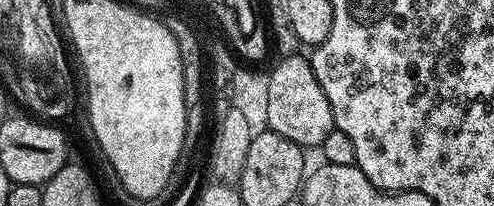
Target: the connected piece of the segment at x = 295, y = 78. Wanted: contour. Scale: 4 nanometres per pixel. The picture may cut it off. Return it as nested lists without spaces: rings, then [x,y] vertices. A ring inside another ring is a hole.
[[[299,52],[281,57],[277,62],[277,66],[268,74],[268,129],[278,132],[278,136],[286,136],[286,140],[301,148],[323,147],[326,136],[330,136],[334,129],[334,123],[330,100],[326,100],[326,92],[322,92],[322,84],[318,84],[311,61]]]

